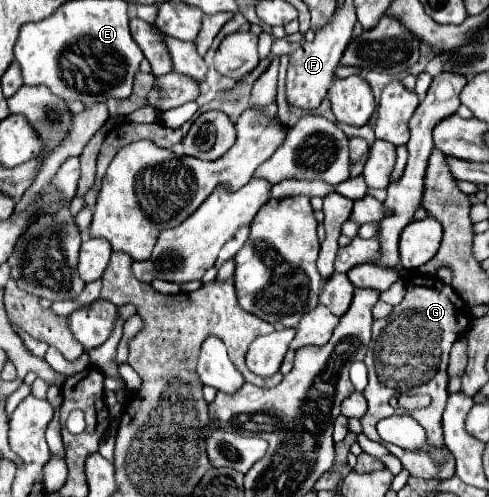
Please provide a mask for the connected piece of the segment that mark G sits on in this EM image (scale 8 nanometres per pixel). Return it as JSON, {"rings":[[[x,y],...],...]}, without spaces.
{"rings":[[[414,275],[406,281],[406,297],[400,305],[394,307],[388,319],[374,321],[372,327],[372,341],[368,345],[366,353],[366,367],[368,367],[368,387],[364,389],[364,397],[368,401],[368,411],[360,419],[362,433],[382,443],[392,455],[396,455],[402,465],[410,471],[414,477],[432,479],[436,477],[436,463],[428,459],[426,453],[420,451],[406,451],[394,443],[386,443],[376,433],[376,423],[384,417],[390,417],[394,413],[406,413],[404,409],[394,409],[390,405],[390,399],[396,395],[430,395],[432,403],[426,407],[426,413],[408,413],[414,421],[418,421],[426,431],[426,441],[432,447],[444,449],[444,433],[442,433],[442,413],[448,399],[448,355],[452,343],[462,337],[468,331],[470,325],[470,313],[464,301],[458,297],[458,293],[440,281],[438,277],[428,275]]]}

